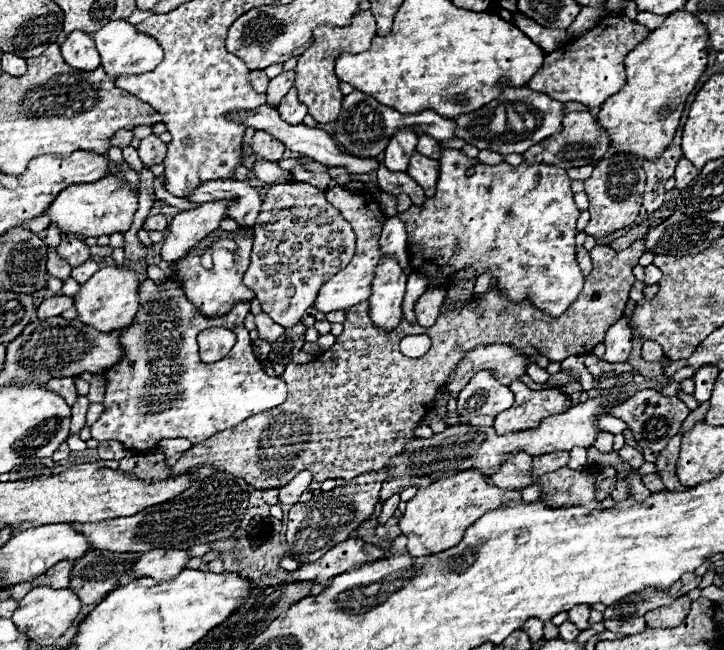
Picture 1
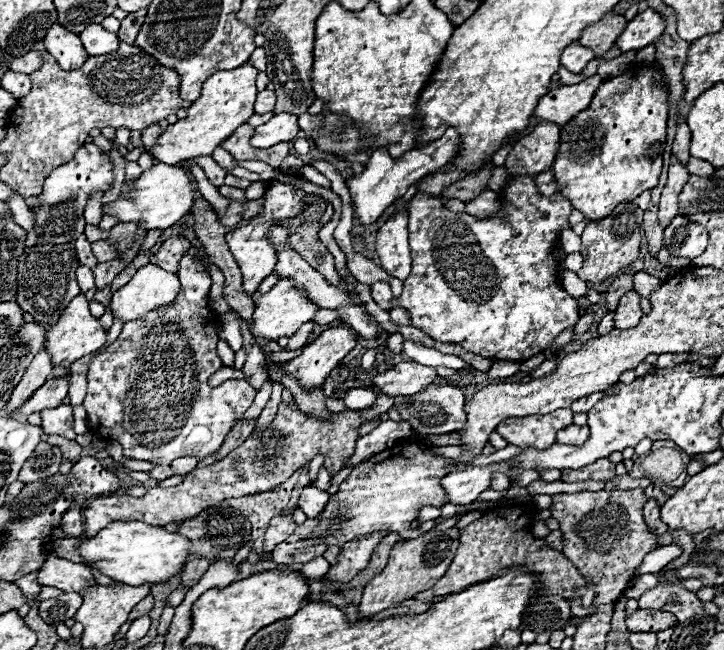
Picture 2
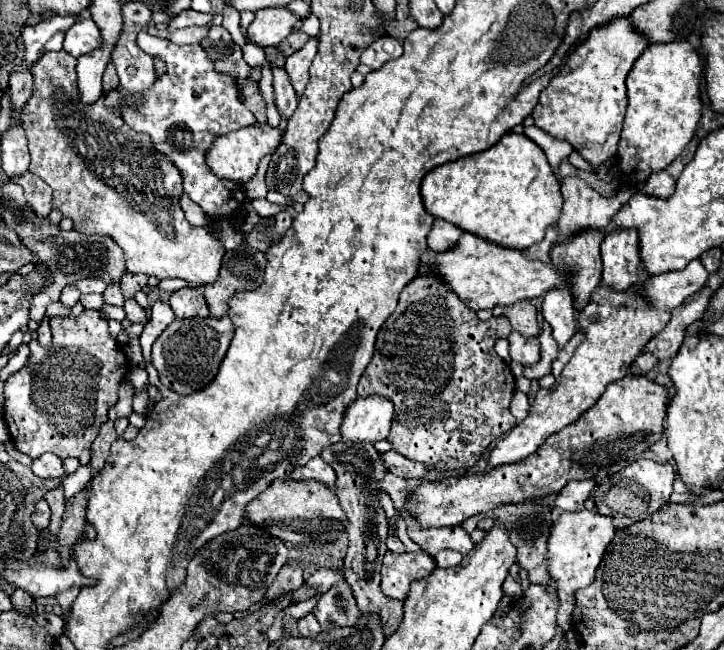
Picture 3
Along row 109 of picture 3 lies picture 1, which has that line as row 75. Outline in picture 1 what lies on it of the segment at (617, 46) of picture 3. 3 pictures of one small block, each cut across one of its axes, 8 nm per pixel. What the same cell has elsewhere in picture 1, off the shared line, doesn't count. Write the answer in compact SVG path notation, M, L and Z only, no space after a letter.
M606 16L598 26L588 30L574 42L546 54L546 60L538 74L528 82L528 88L548 94L560 102L580 102L588 108L598 108L612 94L616 94L624 82L624 58L626 54L648 36L648 28L632 22L628 16Z

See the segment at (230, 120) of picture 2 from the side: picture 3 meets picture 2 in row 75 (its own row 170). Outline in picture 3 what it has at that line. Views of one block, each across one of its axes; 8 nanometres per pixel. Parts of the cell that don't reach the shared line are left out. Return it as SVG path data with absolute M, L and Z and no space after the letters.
M268 122L260 124L252 124L252 126L246 126L246 128L240 128L236 132L230 132L226 136L218 136L216 142L212 144L212 148L208 150L208 166L212 168L212 172L218 176L218 178L226 178L226 180L236 180L240 184L248 182L256 170L258 170L258 162L268 156L268 154L274 154L276 148L280 146L282 142L282 130L278 126L270 126Z

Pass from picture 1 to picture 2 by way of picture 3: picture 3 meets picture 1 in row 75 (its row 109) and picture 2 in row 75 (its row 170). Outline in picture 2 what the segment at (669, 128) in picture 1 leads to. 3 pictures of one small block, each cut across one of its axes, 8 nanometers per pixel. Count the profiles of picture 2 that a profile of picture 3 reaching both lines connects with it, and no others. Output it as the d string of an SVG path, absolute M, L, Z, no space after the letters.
M644 66L626 70L622 76L606 80L596 90L588 108L576 114L566 126L560 126L560 146L550 172L560 186L558 192L570 200L586 220L598 222L606 218L620 202L632 202L644 190L652 190L658 184L666 142L668 90L656 80L656 76L658 72L652 66Z

